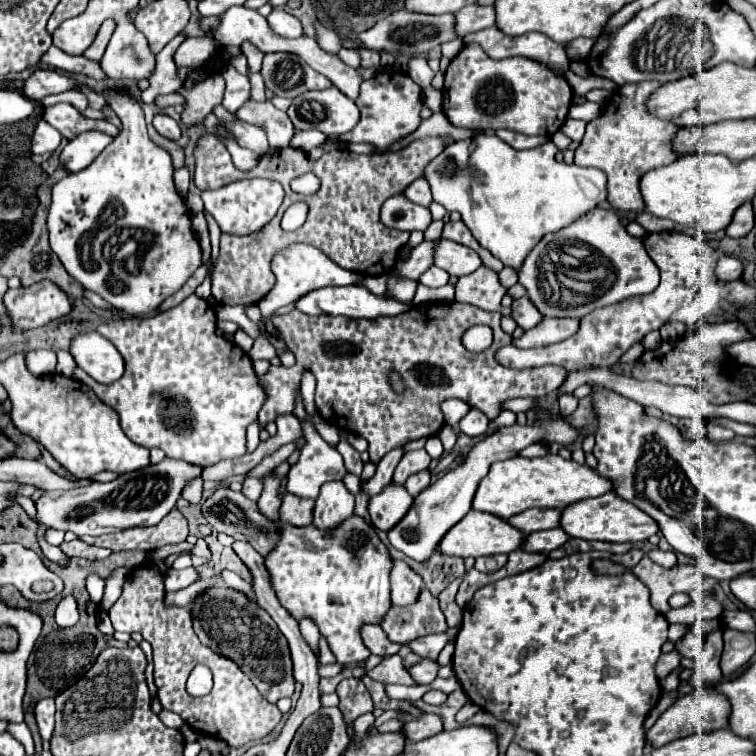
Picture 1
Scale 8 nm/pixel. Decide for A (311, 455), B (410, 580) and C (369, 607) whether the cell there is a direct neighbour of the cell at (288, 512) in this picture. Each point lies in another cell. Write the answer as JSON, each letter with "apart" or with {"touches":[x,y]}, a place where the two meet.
{"A":{"touches":[300,497]},"B":"apart","C":{"touches":[289,523]}}

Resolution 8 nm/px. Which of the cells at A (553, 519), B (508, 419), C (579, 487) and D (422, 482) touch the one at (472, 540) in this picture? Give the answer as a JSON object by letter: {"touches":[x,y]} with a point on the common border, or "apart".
{"A":{"touches":[516,527]},"B":"apart","C":{"touches":[489,513]},"D":"apart"}

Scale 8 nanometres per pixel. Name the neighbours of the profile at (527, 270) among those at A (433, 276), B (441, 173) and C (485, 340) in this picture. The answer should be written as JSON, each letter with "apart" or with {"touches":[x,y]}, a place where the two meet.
{"A":"apart","B":{"touches":[554,231]},"C":"apart"}

